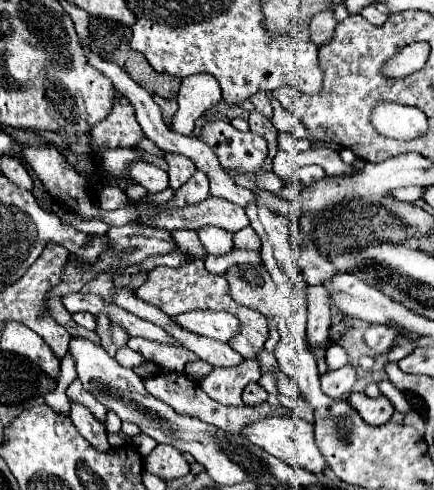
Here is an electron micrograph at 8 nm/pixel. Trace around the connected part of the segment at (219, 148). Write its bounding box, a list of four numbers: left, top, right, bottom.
[201,120,267,172]

